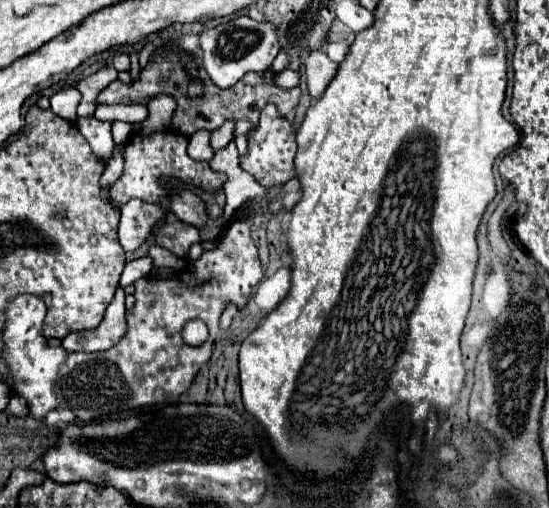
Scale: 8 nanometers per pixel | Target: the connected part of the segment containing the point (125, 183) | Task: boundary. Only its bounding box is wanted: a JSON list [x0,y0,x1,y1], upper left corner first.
[110,130,226,206]

